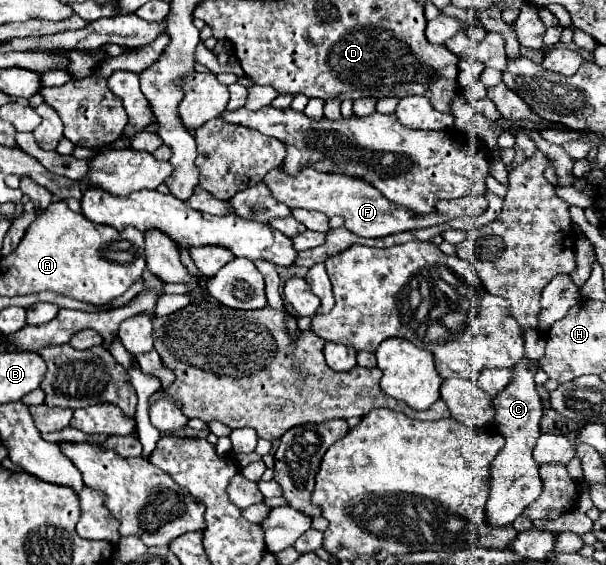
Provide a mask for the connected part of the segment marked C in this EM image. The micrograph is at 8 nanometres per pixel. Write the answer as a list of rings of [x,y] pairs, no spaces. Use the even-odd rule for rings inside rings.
[[[522,359],[514,367],[514,379],[512,383],[494,397],[494,425],[500,431],[500,435],[506,439],[506,445],[492,461],[492,483],[490,483],[490,495],[486,501],[486,521],[490,527],[506,527],[514,523],[516,517],[522,515],[522,511],[538,499],[542,493],[542,479],[538,475],[540,465],[532,459],[532,449],[536,443],[536,437],[540,435],[540,417],[542,417],[542,401],[536,393],[534,383],[534,371],[536,365]]]

